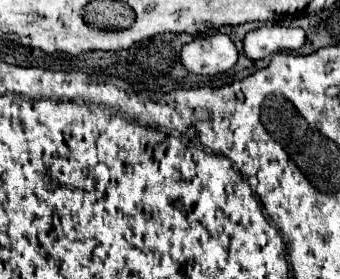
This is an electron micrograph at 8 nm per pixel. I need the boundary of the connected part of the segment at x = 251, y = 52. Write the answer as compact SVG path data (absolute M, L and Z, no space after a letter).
M279 24L251 30L243 40L243 50L251 60L261 60L269 54L299 50L305 44L303 28L285 28Z

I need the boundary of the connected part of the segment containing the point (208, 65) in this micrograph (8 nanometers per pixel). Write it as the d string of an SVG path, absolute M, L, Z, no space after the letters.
M227 34L199 36L181 50L183 66L193 74L215 76L227 72L237 62L237 46Z

